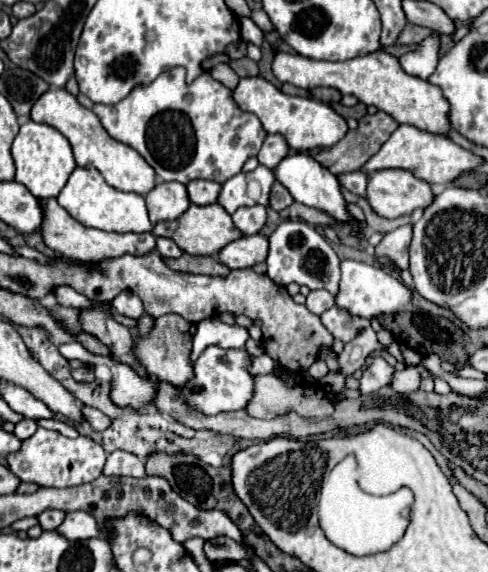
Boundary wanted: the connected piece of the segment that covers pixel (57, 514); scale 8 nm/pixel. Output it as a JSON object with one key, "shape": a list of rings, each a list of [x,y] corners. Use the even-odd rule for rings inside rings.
{"shape":[[[46,509],[46,511],[42,511],[42,513],[38,515],[38,523],[40,523],[40,527],[42,527],[44,531],[52,531],[52,529],[56,529],[56,527],[62,523],[64,517],[66,517],[64,511]]]}

